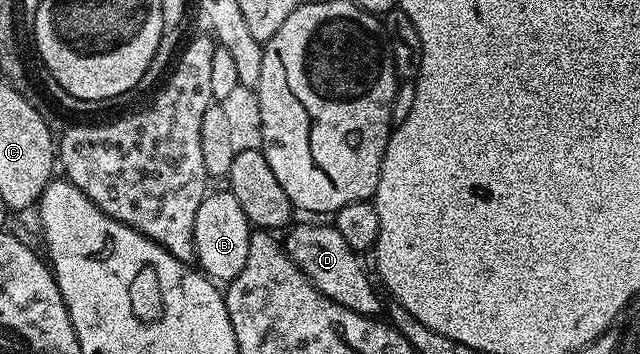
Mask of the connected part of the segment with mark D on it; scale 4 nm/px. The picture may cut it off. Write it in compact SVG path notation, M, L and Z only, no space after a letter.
M313 224L294 225L284 237L284 249L291 259L298 264L299 270L327 299L333 300L350 311L367 317L378 317L383 310L369 277L370 273L363 267L362 259L356 251L349 248L344 237L334 225L315 226Z

